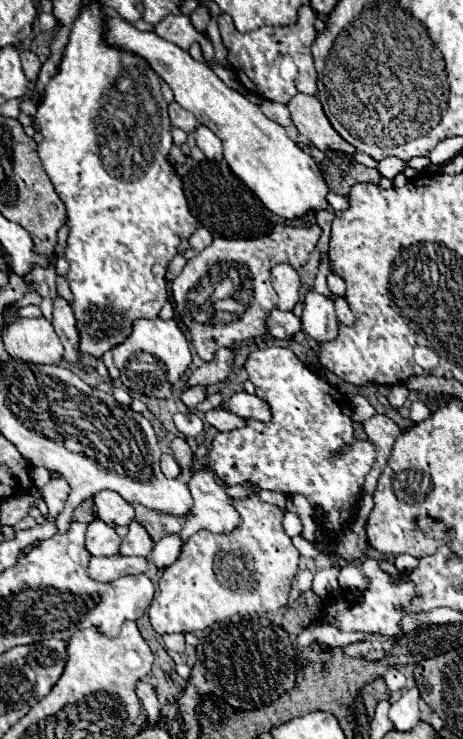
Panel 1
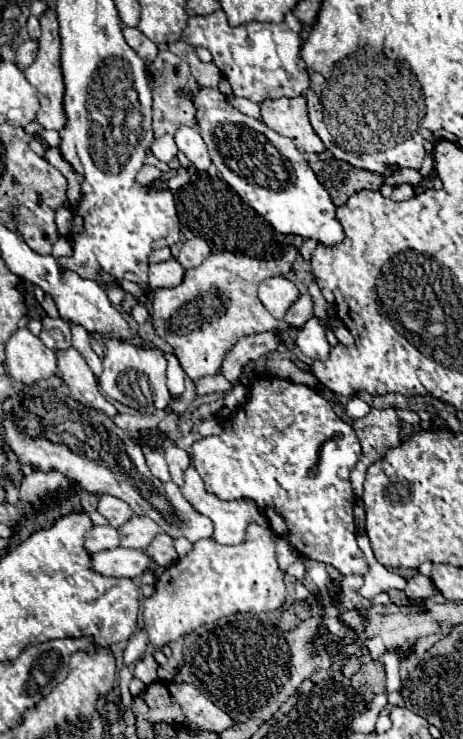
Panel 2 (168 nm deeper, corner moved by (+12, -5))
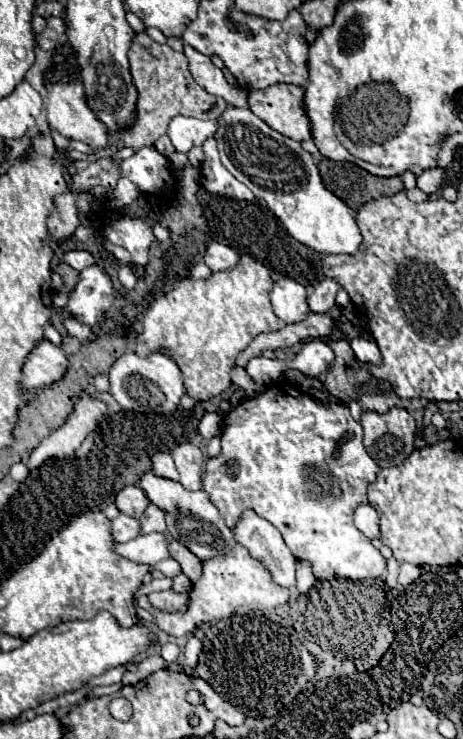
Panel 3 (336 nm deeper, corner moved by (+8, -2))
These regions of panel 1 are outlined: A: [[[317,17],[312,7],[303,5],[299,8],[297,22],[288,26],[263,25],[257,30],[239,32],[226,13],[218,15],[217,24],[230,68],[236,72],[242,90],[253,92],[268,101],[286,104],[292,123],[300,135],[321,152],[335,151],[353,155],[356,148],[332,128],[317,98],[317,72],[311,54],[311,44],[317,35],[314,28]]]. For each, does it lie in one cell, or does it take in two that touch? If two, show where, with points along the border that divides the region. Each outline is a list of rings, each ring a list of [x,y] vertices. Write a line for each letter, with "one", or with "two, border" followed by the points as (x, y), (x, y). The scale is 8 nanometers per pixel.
A: two, border (316, 95), (298, 92), (287, 102), (287, 105)

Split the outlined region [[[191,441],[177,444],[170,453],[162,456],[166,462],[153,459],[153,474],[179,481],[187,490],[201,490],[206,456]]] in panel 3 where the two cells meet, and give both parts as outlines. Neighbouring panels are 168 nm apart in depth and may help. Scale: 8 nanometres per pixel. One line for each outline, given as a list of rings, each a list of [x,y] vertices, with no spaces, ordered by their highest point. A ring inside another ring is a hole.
[[[191,441],[177,444],[168,453],[179,472],[179,482],[187,490],[201,490],[206,456]]]
[[[171,455],[162,456],[166,462],[158,462],[158,458],[153,459],[153,474],[169,480],[179,481],[179,472],[175,468]]]

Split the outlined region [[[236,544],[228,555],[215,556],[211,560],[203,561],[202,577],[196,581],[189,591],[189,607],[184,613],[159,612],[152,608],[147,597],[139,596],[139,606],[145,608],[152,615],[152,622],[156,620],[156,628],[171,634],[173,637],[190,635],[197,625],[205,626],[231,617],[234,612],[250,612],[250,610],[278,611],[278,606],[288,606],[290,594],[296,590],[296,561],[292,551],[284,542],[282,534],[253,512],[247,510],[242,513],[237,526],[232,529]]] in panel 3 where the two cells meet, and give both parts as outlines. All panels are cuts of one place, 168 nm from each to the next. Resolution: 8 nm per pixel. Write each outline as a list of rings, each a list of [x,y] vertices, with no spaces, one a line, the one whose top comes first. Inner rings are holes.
[[[247,510],[242,513],[240,521],[237,522],[237,526],[232,529],[232,532],[236,543],[247,548],[248,553],[256,560],[261,561],[264,568],[270,572],[272,581],[285,589],[296,590],[295,572],[297,558],[294,558],[292,551],[284,542],[284,538],[282,538],[282,534],[273,524],[260,518],[253,510]]]
[[[239,544],[228,555],[215,556],[211,560],[203,561],[202,577],[196,581],[189,591],[189,607],[184,613],[159,612],[152,608],[147,597],[139,596],[139,606],[145,608],[152,615],[152,622],[156,620],[156,628],[171,634],[173,637],[184,637],[190,635],[197,625],[205,626],[211,622],[217,622],[231,617],[234,612],[250,612],[250,610],[278,611],[278,606],[288,606],[293,596],[292,590],[280,587],[272,581],[272,576],[261,561],[253,558],[248,549]]]

